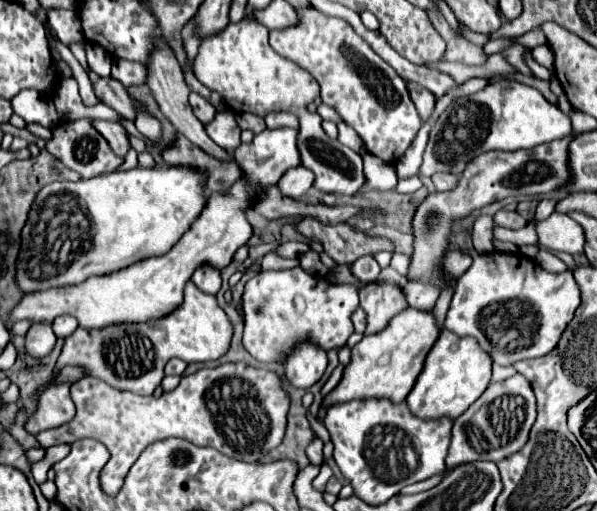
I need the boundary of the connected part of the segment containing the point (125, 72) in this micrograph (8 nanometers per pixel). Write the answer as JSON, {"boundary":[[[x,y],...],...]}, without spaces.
{"boundary":[[[113,60],[111,76],[119,80],[123,86],[141,86],[147,84],[147,68],[129,60]]]}

